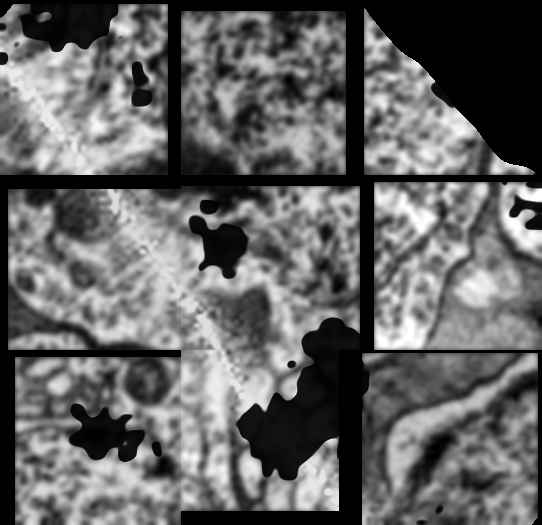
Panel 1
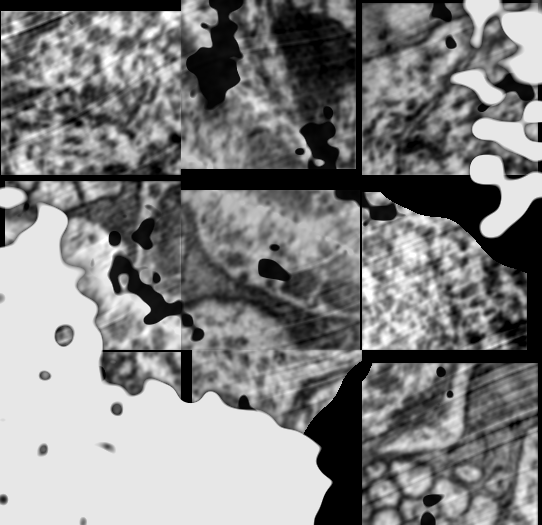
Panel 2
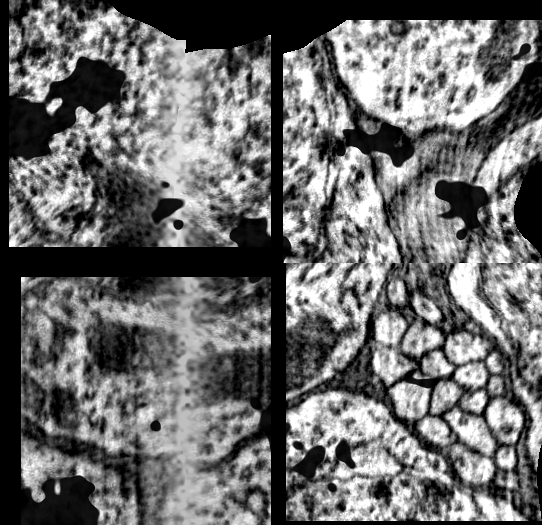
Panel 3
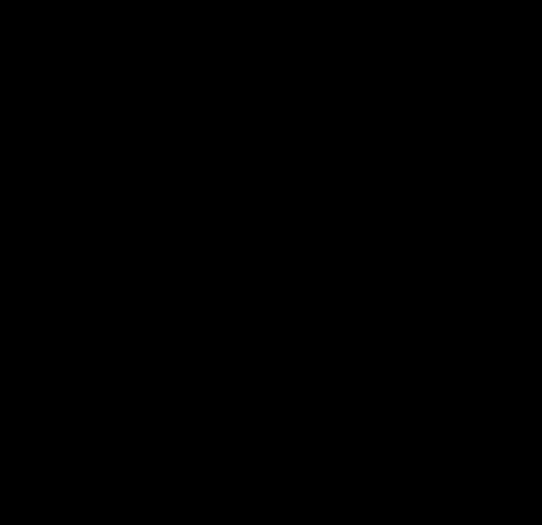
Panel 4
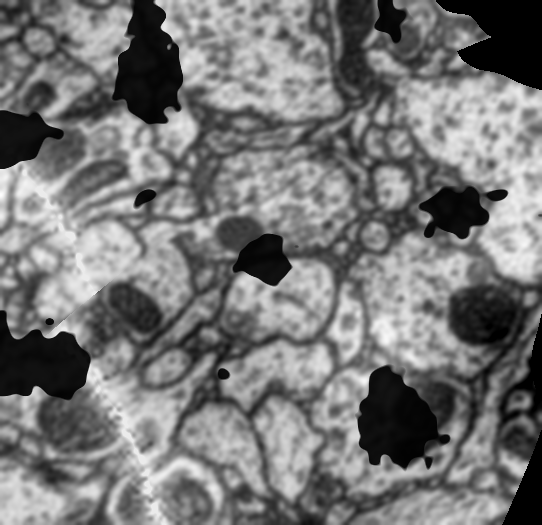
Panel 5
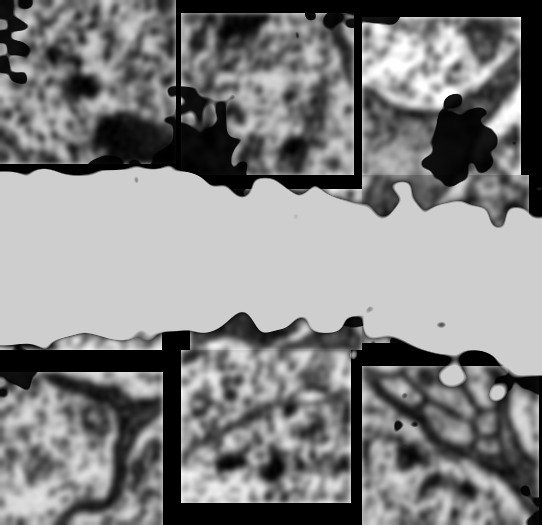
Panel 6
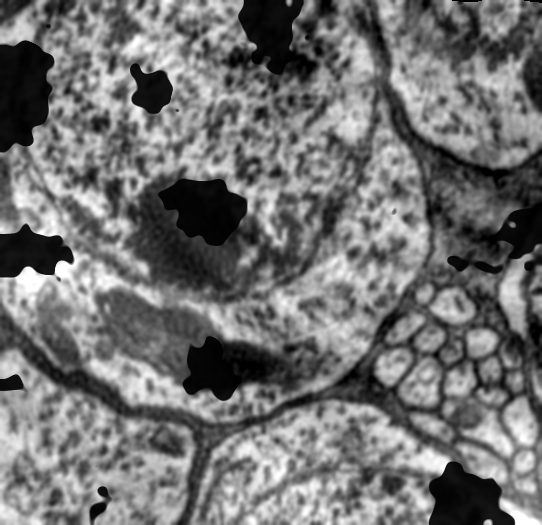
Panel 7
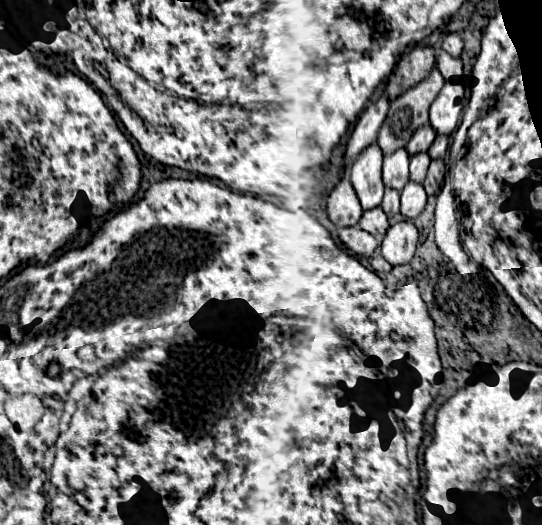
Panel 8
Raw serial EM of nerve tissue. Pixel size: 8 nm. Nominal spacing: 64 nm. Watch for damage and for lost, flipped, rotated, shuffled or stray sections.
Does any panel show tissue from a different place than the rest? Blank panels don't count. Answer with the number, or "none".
5

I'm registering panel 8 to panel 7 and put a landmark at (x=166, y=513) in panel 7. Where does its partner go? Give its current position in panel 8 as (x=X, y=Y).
(x=81, y=100)

